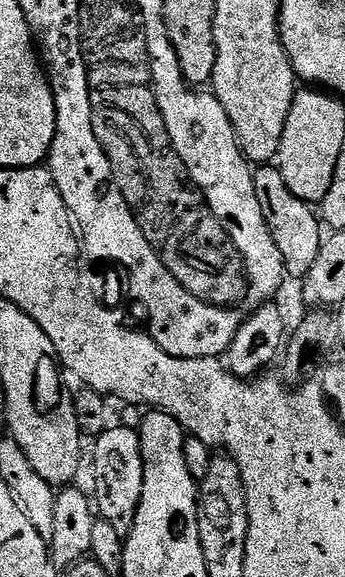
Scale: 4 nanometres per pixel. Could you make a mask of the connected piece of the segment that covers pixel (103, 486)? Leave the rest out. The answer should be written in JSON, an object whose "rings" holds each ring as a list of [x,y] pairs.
{"rings":[[[109,427],[96,438],[97,443],[97,495],[95,505],[104,520],[122,531],[132,525],[139,499],[143,495],[143,450],[141,434],[137,429]]]}

